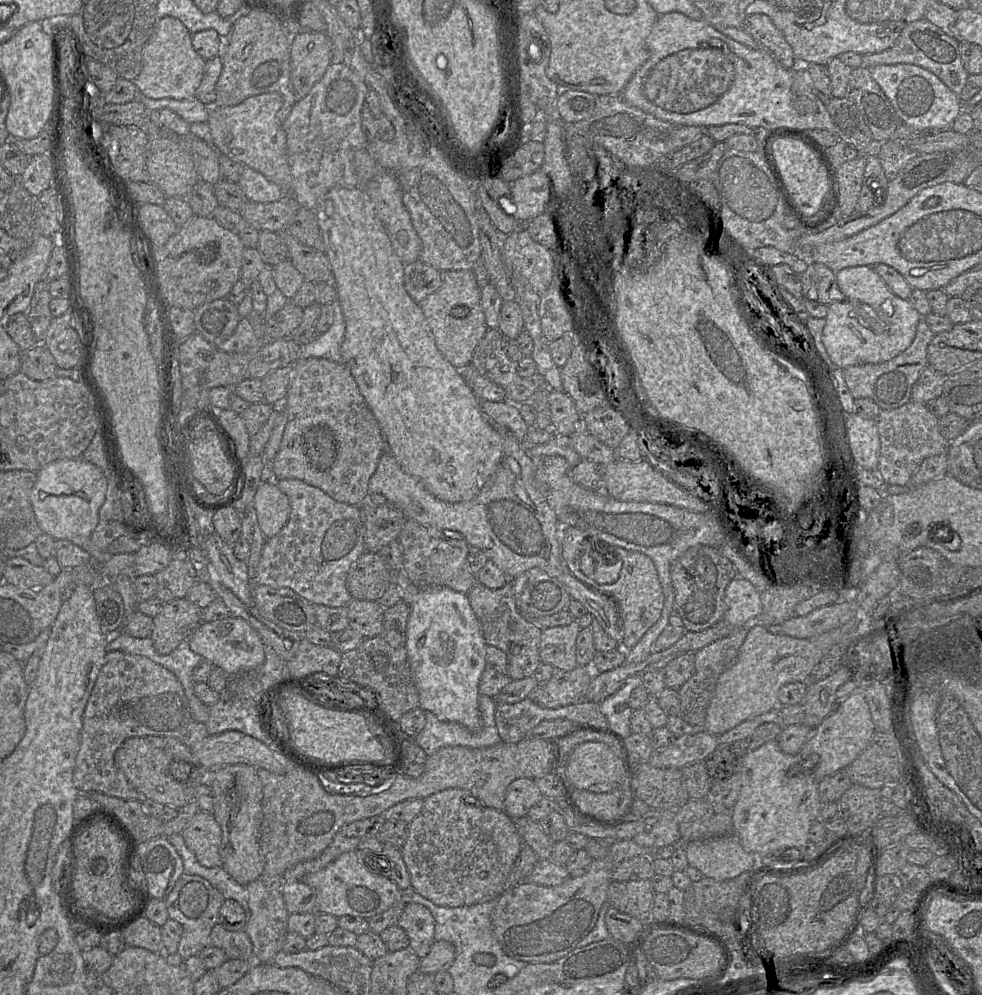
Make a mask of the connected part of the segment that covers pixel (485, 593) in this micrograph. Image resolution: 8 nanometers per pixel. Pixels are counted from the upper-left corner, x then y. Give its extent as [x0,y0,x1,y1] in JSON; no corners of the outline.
[468,581,542,680]

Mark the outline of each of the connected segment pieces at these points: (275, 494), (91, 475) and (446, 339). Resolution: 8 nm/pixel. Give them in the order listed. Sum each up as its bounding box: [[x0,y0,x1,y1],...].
[[254,481,289,539],[30,457,109,564],[419,271,488,369]]

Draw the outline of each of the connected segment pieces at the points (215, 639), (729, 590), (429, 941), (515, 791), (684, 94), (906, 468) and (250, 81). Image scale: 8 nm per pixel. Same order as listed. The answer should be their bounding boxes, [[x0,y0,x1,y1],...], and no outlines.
[[189,617,265,677],[724,578,762,628],[396,901,435,959],[503,778,544,820],[621,12,835,133],[875,401,951,485],[213,10,296,122]]

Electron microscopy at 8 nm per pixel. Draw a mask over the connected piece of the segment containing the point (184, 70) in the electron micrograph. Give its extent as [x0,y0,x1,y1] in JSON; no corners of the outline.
[134,18,206,99]

